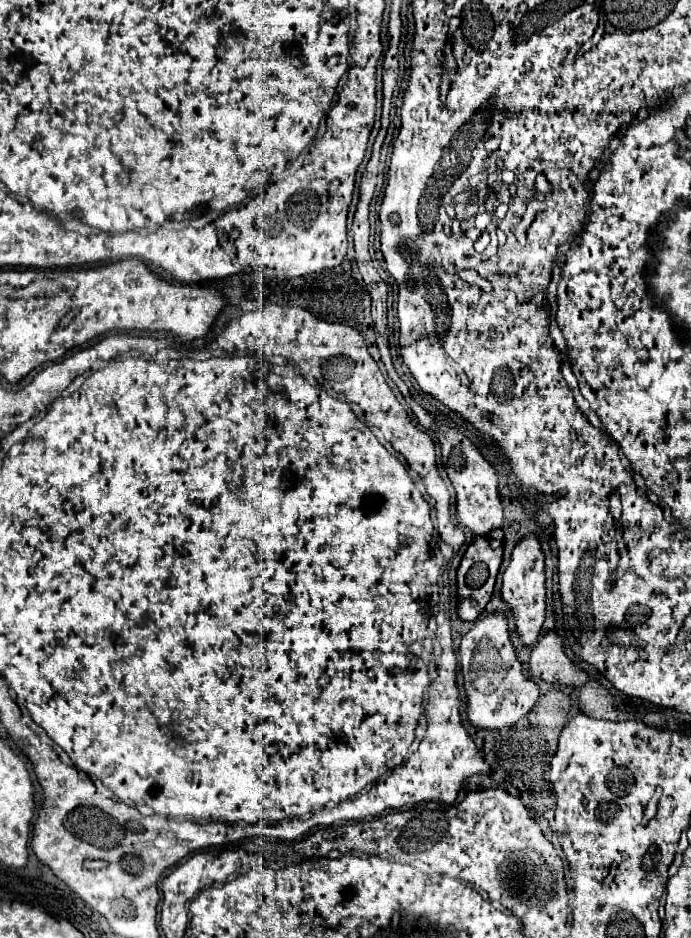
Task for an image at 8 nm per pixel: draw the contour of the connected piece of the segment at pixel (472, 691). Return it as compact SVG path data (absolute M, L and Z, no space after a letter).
M503 611L489 613L485 619L475 621L475 625L463 635L459 645L459 663L467 691L467 715L477 727L501 729L513 725L527 715L539 699L539 683L519 661L517 647L511 641L507 615Z

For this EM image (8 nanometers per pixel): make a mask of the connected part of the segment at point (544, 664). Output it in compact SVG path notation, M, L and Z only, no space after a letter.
M553 629L547 631L533 647L529 673L535 679L545 679L553 685L579 687L587 681L587 673L565 655L563 637Z

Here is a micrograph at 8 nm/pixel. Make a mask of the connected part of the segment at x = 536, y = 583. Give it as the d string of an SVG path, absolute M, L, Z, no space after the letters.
M527 533L517 547L513 549L513 559L503 575L503 587L501 587L501 597L509 603L517 633L525 645L533 645L537 641L537 635L541 631L541 625L545 621L545 555L541 551L539 537L533 533Z

